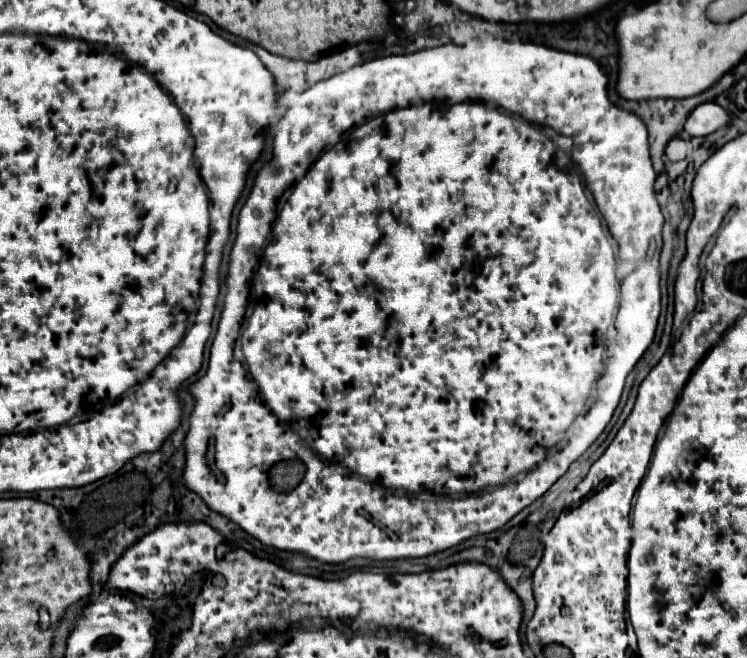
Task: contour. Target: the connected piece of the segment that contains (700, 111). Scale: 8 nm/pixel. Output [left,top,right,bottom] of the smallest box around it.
[684,103,730,135]

